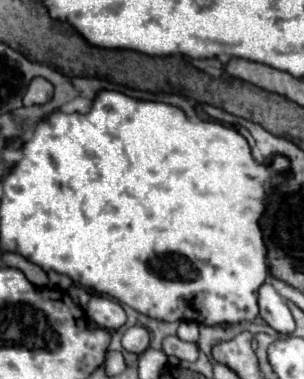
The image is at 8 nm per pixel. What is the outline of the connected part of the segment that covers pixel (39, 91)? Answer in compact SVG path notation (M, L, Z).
M34 78L28 84L28 90L24 94L24 106L34 106L34 104L46 104L52 100L54 94L54 86L44 80L44 78Z

